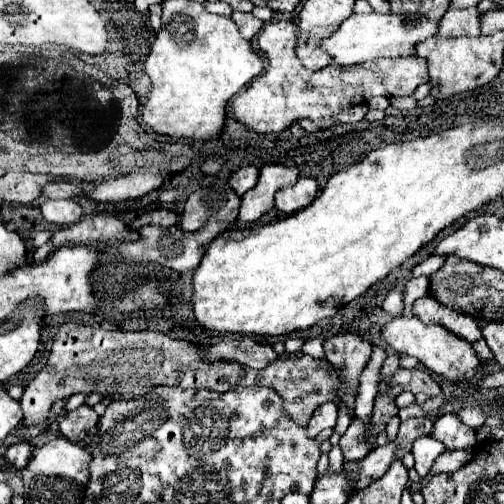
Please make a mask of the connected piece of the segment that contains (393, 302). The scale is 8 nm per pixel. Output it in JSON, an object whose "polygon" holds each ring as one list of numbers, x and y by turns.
{"polygon":[[394,289,394,291,390,291,388,293,388,297,384,299,384,311,386,313,390,313,390,315,402,315,402,311,404,311,404,297,402,297,404,293,402,291,398,291,398,289]]}

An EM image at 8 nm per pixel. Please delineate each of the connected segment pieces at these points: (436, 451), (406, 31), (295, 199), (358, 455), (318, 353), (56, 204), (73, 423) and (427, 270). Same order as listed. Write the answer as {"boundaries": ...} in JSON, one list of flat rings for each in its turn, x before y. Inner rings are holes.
{"boundaries":[[[430,435,428,437,418,437,414,441,414,447,412,447,412,455,414,455,414,461,416,461,414,469,418,471,418,475,424,477,432,469,434,461,444,451,446,451,446,447,440,441,436,441,434,437,430,437]],[[366,13,366,15,350,15,334,35,324,39,320,43,322,49,326,49,332,55,332,61,336,65,354,65,354,63,364,63,370,59,378,57,410,57,416,51,416,43,432,37,438,33,438,21,432,21,424,15,382,15,382,13]],[[300,177,296,185,284,187,276,193,276,209,284,215,300,211,304,205,310,205,318,193,318,185,312,177]],[[342,447,346,461,360,461,368,455,368,451,370,451,370,447]],[[308,339,304,343,304,347,298,351,302,355,310,355,310,357,316,357,316,359,324,359,324,349,322,349,322,341,320,339]],[[60,199,60,201,44,201,40,205,42,217,50,223,50,225,58,225,58,227,66,227,72,225,80,219,82,215,82,207,78,201,74,199]],[[80,405,76,411,68,411,60,423,58,429,68,441,82,441,90,429,94,429,98,423,98,415,90,405]],[[428,257,428,259,424,259,422,263,418,263,416,267,414,267,414,275,416,277,420,277,420,275,426,275,426,277,430,277,430,275,434,275,442,265,444,265,444,257]]]}

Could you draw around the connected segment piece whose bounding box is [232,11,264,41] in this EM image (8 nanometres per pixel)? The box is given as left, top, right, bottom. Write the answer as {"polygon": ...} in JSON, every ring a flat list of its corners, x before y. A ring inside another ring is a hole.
{"polygon":[[234,11,234,15,232,15,232,21,238,25,238,29,240,29,240,33,244,35,244,39,254,39,256,35,258,35,258,31,262,29,262,21,260,19,256,19,252,13,240,13,240,11]]}

